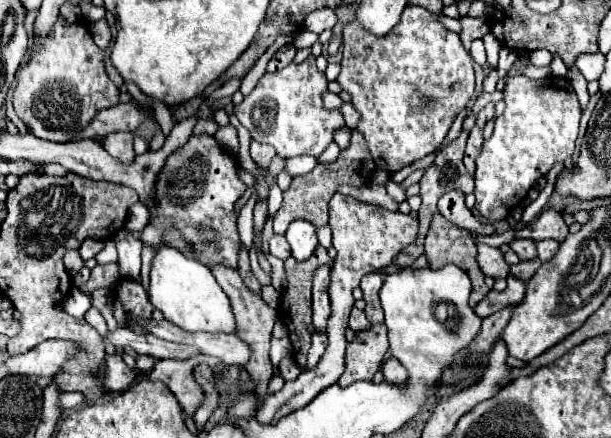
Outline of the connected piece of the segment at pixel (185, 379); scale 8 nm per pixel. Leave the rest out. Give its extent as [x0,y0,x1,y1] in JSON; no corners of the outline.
[129,355,220,415]

